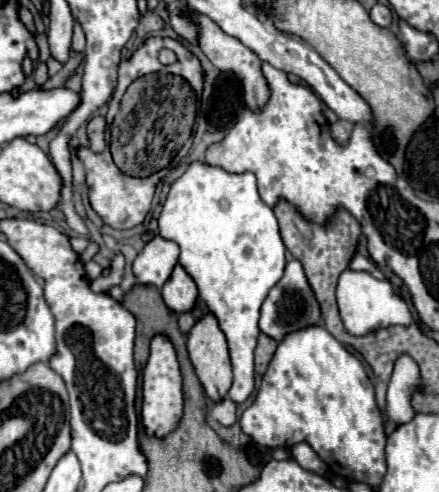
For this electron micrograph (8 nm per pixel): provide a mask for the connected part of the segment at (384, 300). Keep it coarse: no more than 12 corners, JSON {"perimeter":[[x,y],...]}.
{"perimeter":[[346,268],[336,286],[354,336],[414,320],[390,282]]}

